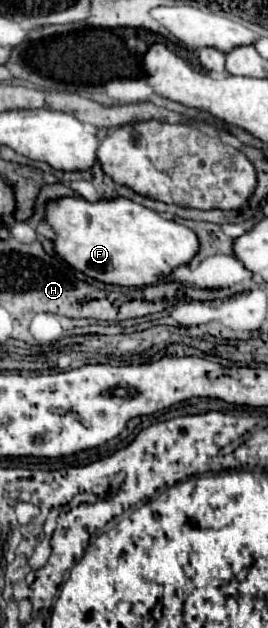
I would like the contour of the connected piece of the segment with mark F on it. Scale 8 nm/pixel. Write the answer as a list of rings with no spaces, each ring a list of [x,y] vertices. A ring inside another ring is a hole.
[[[61,197],[57,201],[49,201],[45,211],[47,211],[45,219],[49,227],[57,233],[57,237],[53,239],[55,253],[73,269],[109,285],[125,285],[125,287],[151,285],[161,277],[169,275],[177,265],[189,263],[199,249],[199,241],[195,239],[195,233],[191,229],[187,229],[181,223],[167,221],[159,217],[155,211],[123,197],[99,199],[99,201],[87,201],[83,197]]]

